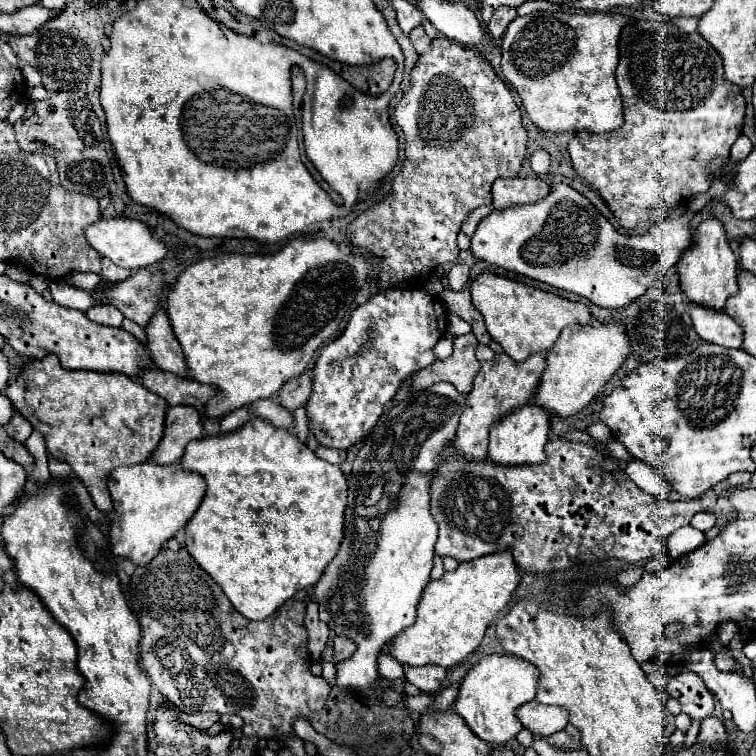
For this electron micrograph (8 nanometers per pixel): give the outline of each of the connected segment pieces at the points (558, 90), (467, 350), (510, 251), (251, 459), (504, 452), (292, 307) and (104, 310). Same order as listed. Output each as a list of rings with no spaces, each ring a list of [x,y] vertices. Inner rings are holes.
[[[546,11],[516,17],[502,39],[502,73],[518,91],[530,121],[552,133],[612,131],[622,125],[622,97],[614,71],[622,29],[634,19],[622,13]]]
[[[472,333],[456,337],[454,339],[454,351],[448,359],[436,361],[430,367],[424,367],[422,371],[416,371],[410,377],[410,387],[414,391],[424,391],[432,387],[434,383],[448,381],[452,383],[460,393],[472,391],[472,381],[480,369],[480,361],[474,355],[478,341]]]
[[[556,183],[548,197],[536,203],[492,211],[484,217],[472,235],[470,251],[506,271],[572,291],[598,307],[616,309],[644,295],[660,273],[676,265],[684,247],[690,245],[689,223],[694,213],[686,208],[680,219],[660,221],[644,235],[622,235],[584,195],[566,183]]]
[[[256,419],[234,433],[192,441],[182,457],[182,469],[200,473],[208,485],[198,513],[186,525],[184,545],[196,563],[224,589],[238,613],[250,621],[262,621],[300,589],[318,583],[344,539],[348,483],[338,465],[316,457],[306,443],[286,429]]]
[[[528,403],[510,411],[506,417],[496,421],[490,429],[490,447],[488,457],[500,465],[522,465],[522,463],[542,463],[544,461],[544,445],[548,441],[548,415],[536,405]]]
[[[318,237],[318,239],[294,239],[290,241],[282,251],[278,251],[276,255],[240,255],[240,253],[220,253],[216,257],[208,257],[208,259],[202,259],[194,265],[190,265],[176,281],[176,285],[170,289],[168,293],[168,319],[172,323],[172,329],[174,329],[174,335],[176,339],[180,341],[182,349],[184,349],[184,355],[186,355],[186,363],[190,367],[190,377],[200,381],[200,383],[208,383],[208,385],[216,385],[220,389],[220,395],[214,397],[210,403],[208,403],[208,417],[212,419],[218,419],[218,417],[224,417],[226,413],[242,407],[242,405],[248,405],[252,401],[258,401],[258,399],[268,399],[268,397],[274,397],[282,385],[294,377],[298,377],[300,373],[306,371],[310,359],[316,355],[316,351],[320,349],[320,345],[328,343],[332,337],[338,335],[338,329],[342,327],[342,323],[348,319],[350,311],[354,309],[354,297],[356,293],[360,291],[360,287],[368,281],[368,275],[372,273],[372,265],[368,261],[366,255],[354,255],[354,253],[346,253],[346,251],[340,251],[340,247],[336,243],[332,243],[330,239],[324,239],[324,237]]]
[[[98,305],[86,311],[86,317],[98,325],[108,325],[108,327],[120,327],[124,315],[120,313],[120,309],[116,309],[114,305]]]

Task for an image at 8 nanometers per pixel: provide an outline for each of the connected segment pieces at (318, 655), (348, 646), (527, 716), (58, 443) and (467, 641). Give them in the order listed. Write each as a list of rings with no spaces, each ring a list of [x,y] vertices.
[[[310,601],[306,605],[306,619],[304,619],[304,627],[308,631],[308,651],[312,655],[314,661],[322,659],[322,651],[326,647],[328,641],[328,625],[324,621],[318,619],[318,605],[314,601]]]
[[[336,637],[334,639],[334,659],[336,661],[344,661],[354,653],[356,645],[352,641],[348,641],[346,637]]]
[[[538,701],[524,703],[520,709],[516,709],[516,715],[526,729],[544,737],[562,731],[568,725],[568,711],[564,707],[550,707]]]
[[[56,355],[44,357],[40,361],[32,361],[24,367],[24,371],[8,385],[6,389],[8,399],[12,405],[38,429],[44,439],[48,451],[68,463],[74,473],[82,479],[88,493],[92,495],[94,505],[104,511],[112,513],[114,501],[108,491],[110,471],[124,465],[136,465],[150,459],[152,451],[164,437],[164,421],[166,421],[166,401],[156,397],[144,385],[124,375],[110,375],[110,373],[96,373],[96,371],[66,371],[62,369]]]
[[[508,551],[460,563],[454,571],[444,573],[440,579],[430,581],[424,587],[416,623],[392,641],[392,649],[384,651],[396,657],[402,665],[440,665],[448,669],[460,663],[480,645],[488,625],[514,597],[518,583],[520,569]]]

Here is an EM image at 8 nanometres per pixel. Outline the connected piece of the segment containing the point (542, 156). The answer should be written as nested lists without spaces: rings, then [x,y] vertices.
[[[543,149],[535,151],[530,159],[530,166],[537,175],[546,175],[550,167],[550,156]]]

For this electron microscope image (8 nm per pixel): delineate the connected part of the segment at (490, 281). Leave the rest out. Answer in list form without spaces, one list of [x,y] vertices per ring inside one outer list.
[[[480,273],[470,287],[472,305],[482,313],[490,337],[502,345],[514,361],[524,361],[532,351],[546,351],[560,337],[566,325],[590,323],[590,309],[584,303],[574,303],[554,293],[512,281],[496,273]]]

